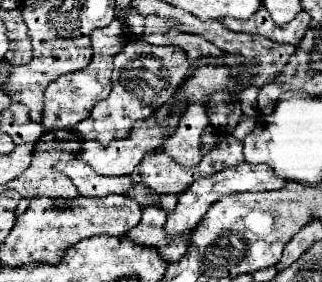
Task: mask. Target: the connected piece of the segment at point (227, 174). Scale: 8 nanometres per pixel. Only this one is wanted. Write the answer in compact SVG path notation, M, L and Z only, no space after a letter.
M240 163L238 167L228 167L222 169L214 175L202 177L198 181L194 181L184 193L180 193L178 197L178 205L174 207L172 213L168 213L168 221L166 221L166 231L176 237L180 233L192 231L200 221L202 215L214 205L214 199L222 197L222 195L232 195L232 193L244 193L244 191L272 191L272 189L282 189L284 187L284 179L276 177L272 167L268 165L252 165L252 163Z

